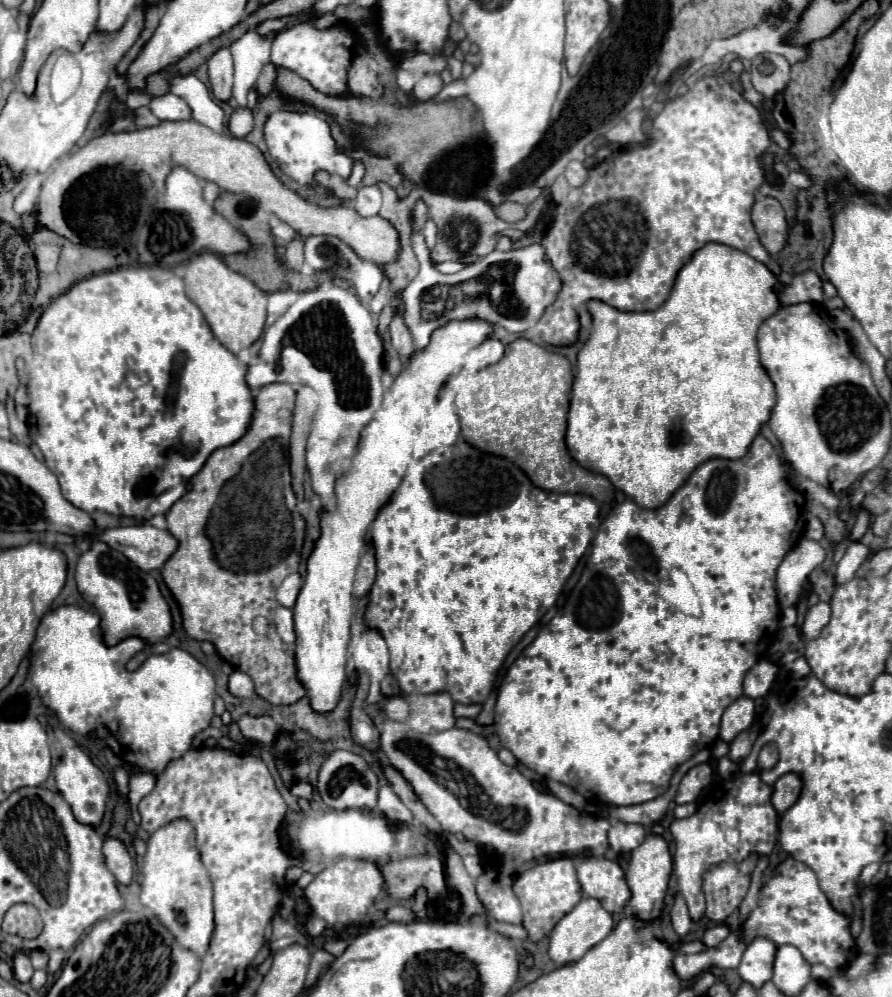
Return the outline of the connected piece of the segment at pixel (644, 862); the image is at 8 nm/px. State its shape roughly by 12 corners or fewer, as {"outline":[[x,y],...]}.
{"outline":[[662,836],[632,850],[626,882],[638,918],[662,914],[672,856]]}

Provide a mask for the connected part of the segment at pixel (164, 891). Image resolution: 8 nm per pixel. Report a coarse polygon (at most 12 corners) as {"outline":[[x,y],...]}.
{"outline":[[174,820],[148,838],[140,902],[206,954],[212,882],[194,826]]}

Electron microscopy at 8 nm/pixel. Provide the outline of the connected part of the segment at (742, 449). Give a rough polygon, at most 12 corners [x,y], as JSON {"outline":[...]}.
{"outline":[[708,242],[590,300],[566,448],[642,508],[742,460],[778,280]]}

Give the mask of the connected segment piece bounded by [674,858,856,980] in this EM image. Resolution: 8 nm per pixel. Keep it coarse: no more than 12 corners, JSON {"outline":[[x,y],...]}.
{"outline":[[786,858],[748,920],[714,948],[676,954],[682,980],[738,968],[748,942],[796,946],[838,972],[856,940],[804,862]]}

